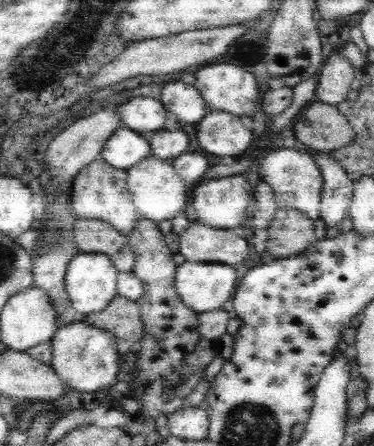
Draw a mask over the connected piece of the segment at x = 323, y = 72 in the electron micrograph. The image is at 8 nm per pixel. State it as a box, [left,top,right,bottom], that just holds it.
[315,51,357,104]

